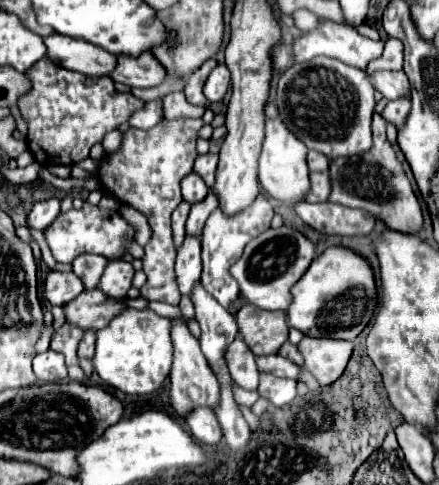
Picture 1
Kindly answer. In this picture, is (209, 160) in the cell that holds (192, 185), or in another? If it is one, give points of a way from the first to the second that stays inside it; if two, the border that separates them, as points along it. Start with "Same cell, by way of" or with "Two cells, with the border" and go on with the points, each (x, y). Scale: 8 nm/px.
Two cells, with the border (193, 171), (196, 171), (199, 174), (199, 177), (202, 177), (204, 179), (204, 182), (209, 186), (209, 189)

